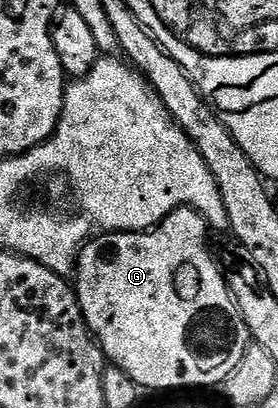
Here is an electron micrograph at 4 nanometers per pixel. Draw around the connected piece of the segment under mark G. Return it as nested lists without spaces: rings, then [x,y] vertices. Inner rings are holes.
[[[190,207],[171,211],[147,231],[97,234],[80,248],[74,286],[84,320],[111,366],[134,377],[142,389],[172,391],[175,387],[212,387],[236,371],[250,344],[246,321],[232,298],[215,254],[208,252],[207,218]]]

